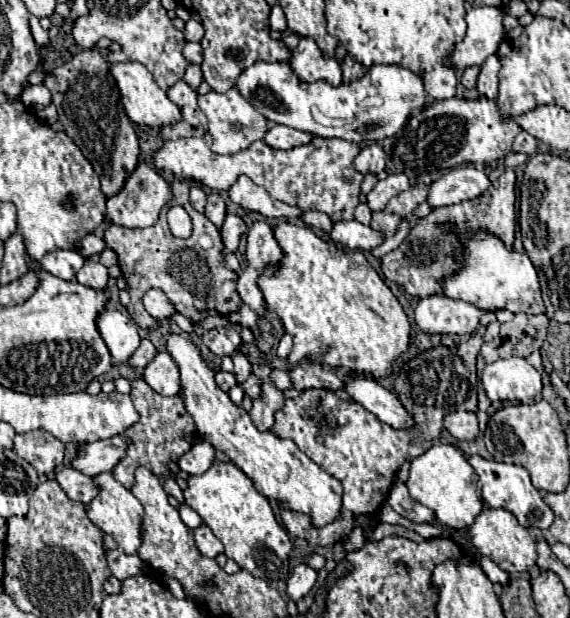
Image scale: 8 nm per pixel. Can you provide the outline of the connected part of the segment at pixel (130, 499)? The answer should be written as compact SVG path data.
M100 474L94 476L94 480L96 484L100 484L100 492L96 500L88 504L88 518L118 542L120 552L136 554L142 544L142 516L144 516L142 504L136 500L136 496L130 490L120 488L120 484L112 480L112 474Z

